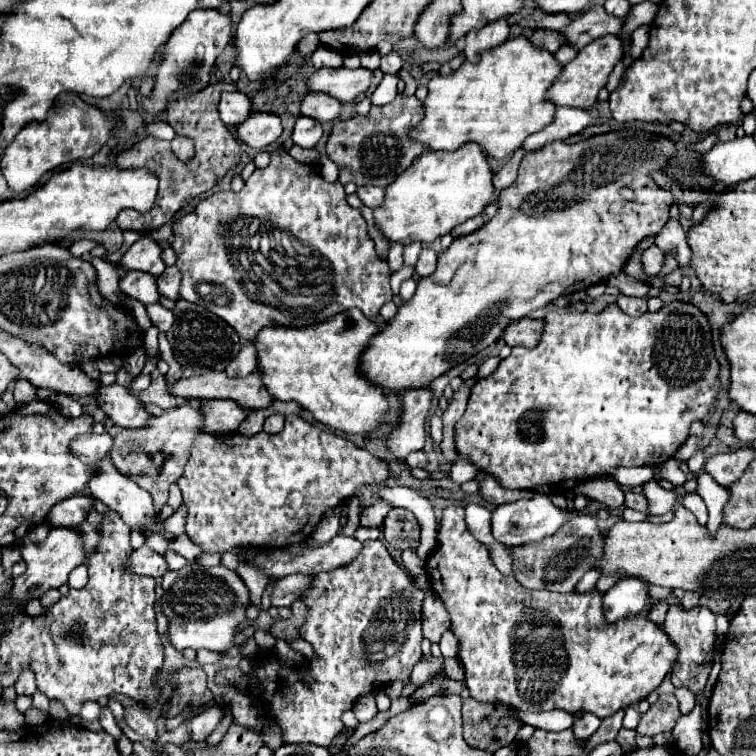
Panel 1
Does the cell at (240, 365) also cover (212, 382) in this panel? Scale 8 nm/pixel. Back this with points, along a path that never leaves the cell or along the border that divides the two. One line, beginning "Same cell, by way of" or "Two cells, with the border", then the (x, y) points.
Two cells, with the border (225, 372), (226, 375), (228, 375), (228, 377), (240, 378), (247, 377), (248, 375), (251, 375), (255, 370), (257, 370)

